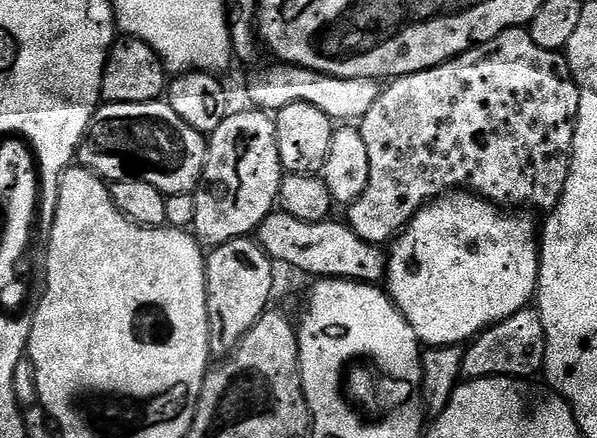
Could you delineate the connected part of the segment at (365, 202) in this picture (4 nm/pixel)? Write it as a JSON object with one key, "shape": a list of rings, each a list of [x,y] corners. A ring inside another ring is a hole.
{"shape":[[[524,26],[507,28],[494,39],[468,48],[463,54],[447,60],[444,64],[415,72],[409,76],[397,76],[381,91],[378,102],[374,102],[374,106],[370,106],[370,110],[366,110],[366,114],[358,121],[362,142],[366,142],[366,154],[370,154],[370,182],[364,193],[353,204],[347,205],[346,223],[349,228],[354,230],[354,234],[358,234],[358,238],[377,246],[384,246],[395,240],[404,231],[404,228],[428,201],[435,200],[437,196],[443,196],[449,190],[474,192],[501,206],[529,204],[532,208],[551,210],[559,204],[568,181],[568,171],[572,165],[576,120],[579,117],[580,88],[576,85],[576,77],[572,75],[567,55],[551,52],[538,46],[538,42],[534,42],[531,31]]]}

